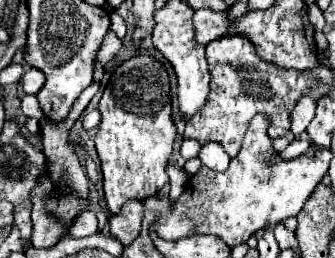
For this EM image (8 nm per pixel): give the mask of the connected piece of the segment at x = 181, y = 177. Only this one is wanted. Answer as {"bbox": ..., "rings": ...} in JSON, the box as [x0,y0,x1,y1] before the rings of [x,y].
{"bbox":[167,165,187,205],"rings":[[[167,165],[167,173],[169,173],[169,179],[171,179],[171,193],[169,193],[169,205],[173,205],[179,195],[183,193],[185,185],[187,185],[187,173],[175,165]]]}

